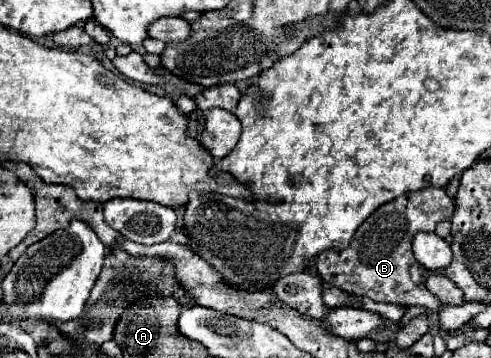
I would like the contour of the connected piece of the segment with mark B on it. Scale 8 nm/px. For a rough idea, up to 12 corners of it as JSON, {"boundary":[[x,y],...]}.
{"boundary":[[444,189],[384,203],[316,257],[348,293],[440,311],[412,237],[452,217]]}

